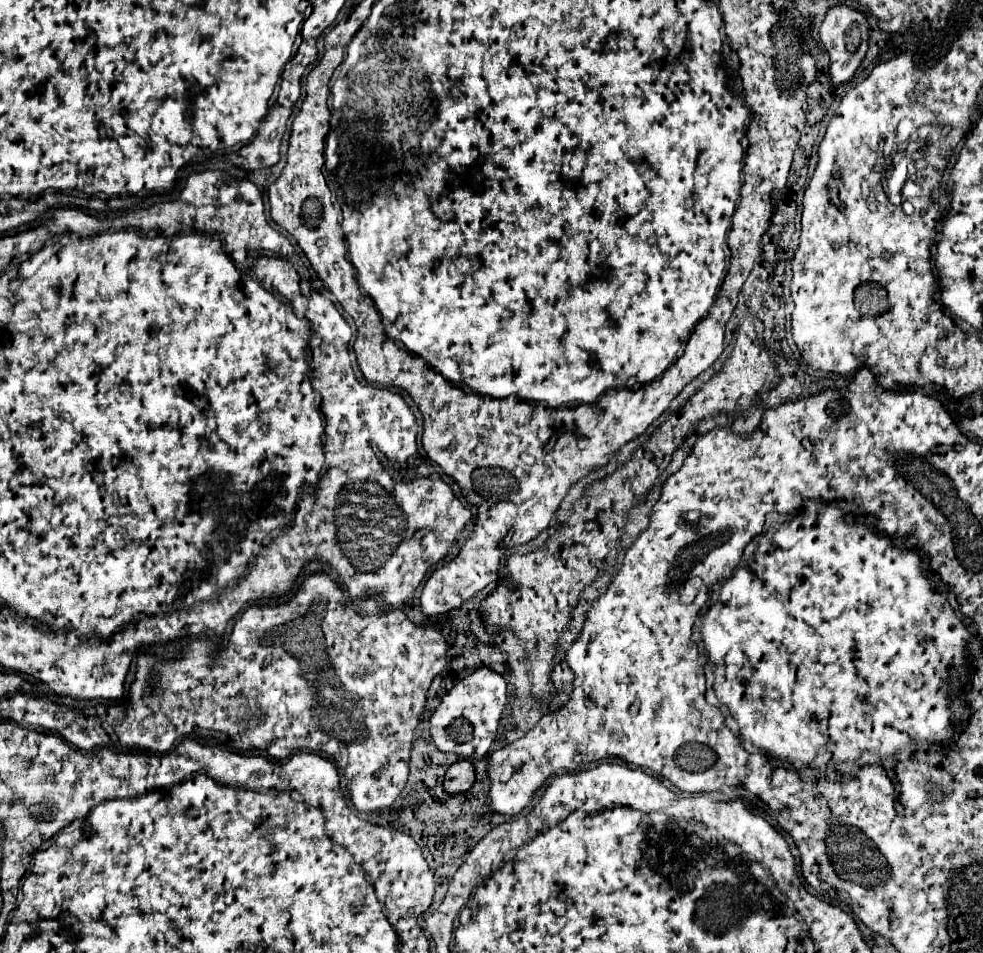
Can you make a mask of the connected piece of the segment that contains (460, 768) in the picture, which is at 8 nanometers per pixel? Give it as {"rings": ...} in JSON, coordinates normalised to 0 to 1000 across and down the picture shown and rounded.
{"rings":[[[465,799],[461,801],[455,811],[453,811],[453,820],[451,820],[451,828],[453,832],[457,834],[465,834],[465,832],[471,832],[475,830],[483,820],[483,809],[481,809],[481,803],[477,799]]]}

